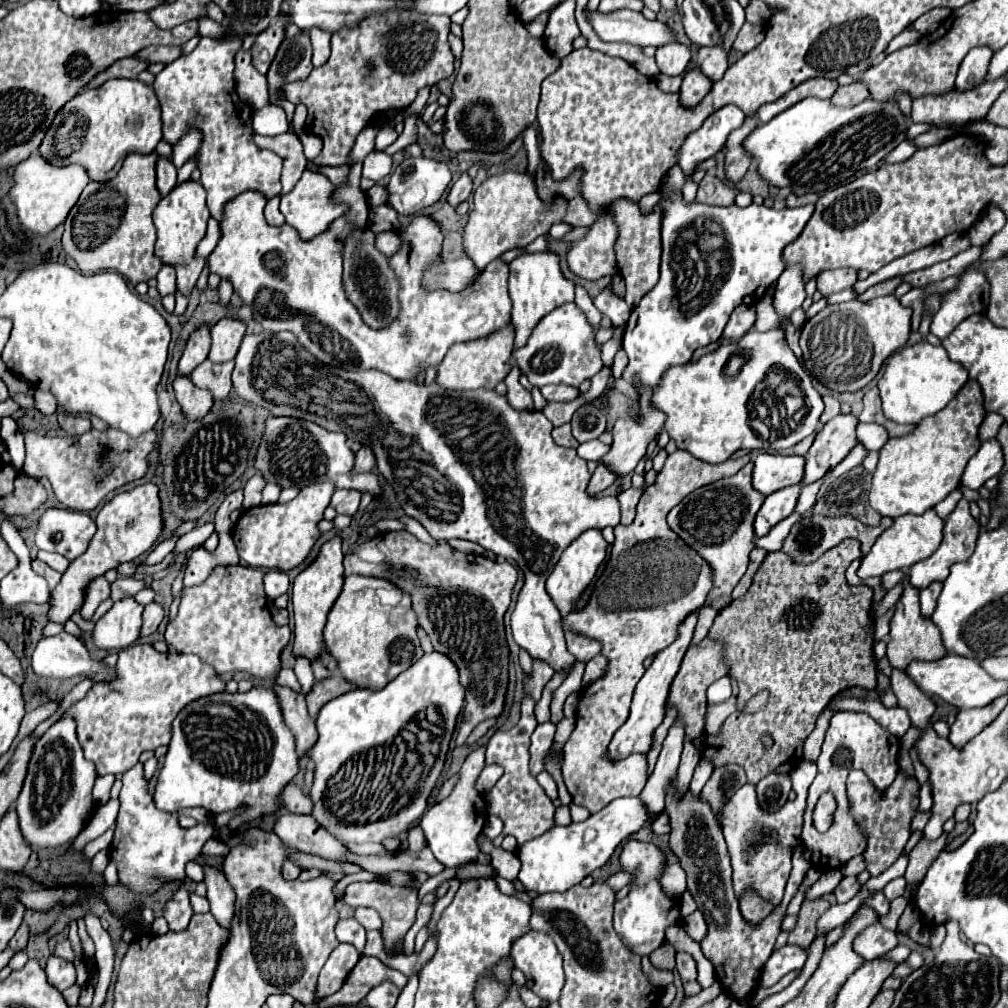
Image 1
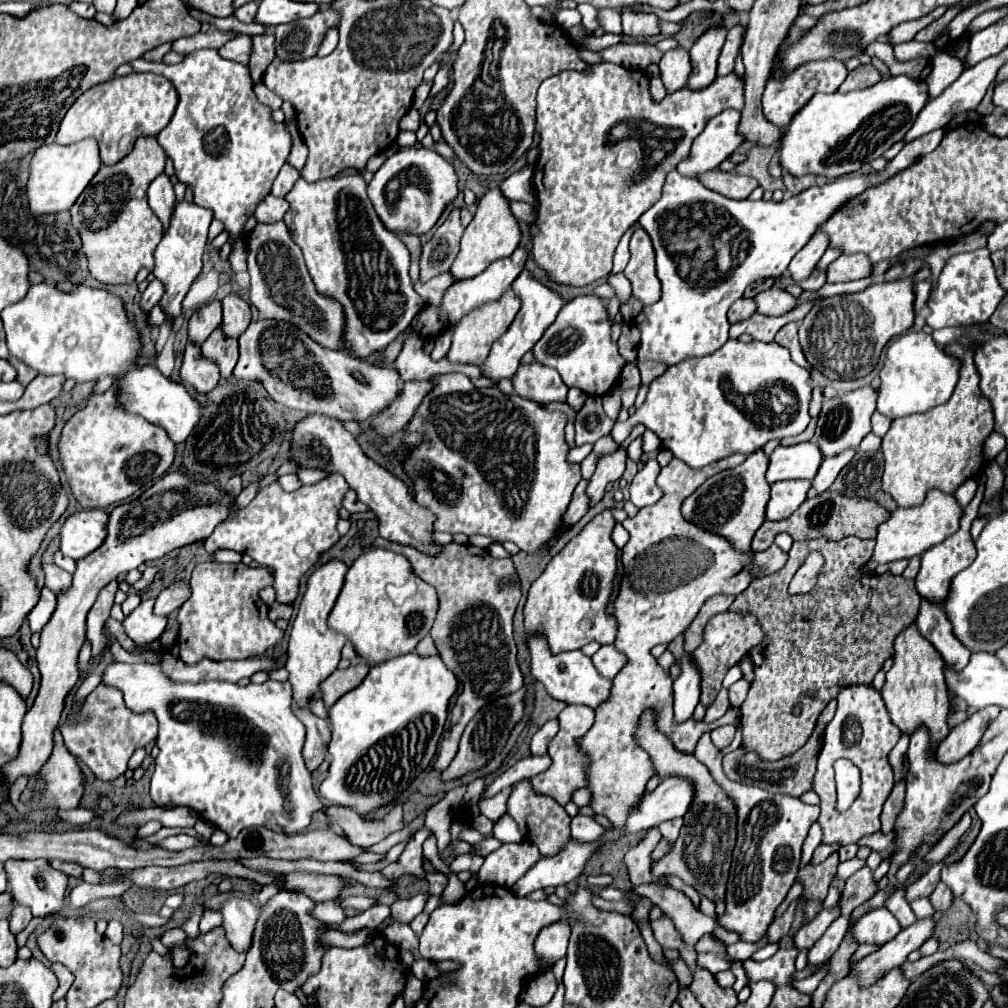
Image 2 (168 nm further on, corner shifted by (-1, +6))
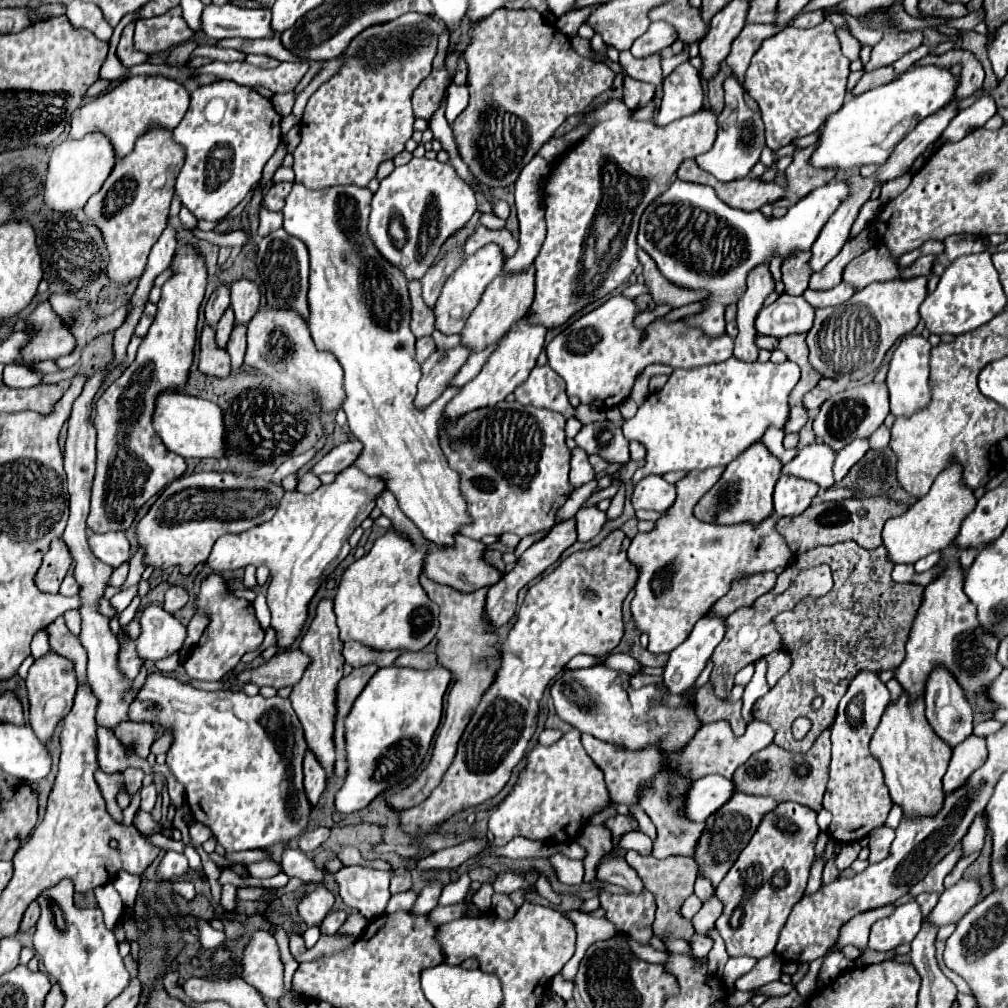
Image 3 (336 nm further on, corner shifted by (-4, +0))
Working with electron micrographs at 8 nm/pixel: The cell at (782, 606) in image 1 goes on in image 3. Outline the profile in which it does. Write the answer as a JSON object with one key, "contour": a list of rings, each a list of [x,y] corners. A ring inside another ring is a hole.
{"contour":[[[854,541],[816,547],[798,555],[796,561],[778,575],[778,583],[772,593],[786,591],[800,571],[824,561],[832,567],[834,587],[826,593],[826,597],[804,599],[796,609],[784,611],[776,617],[776,629],[784,643],[782,649],[792,657],[792,665],[790,671],[756,701],[752,711],[756,719],[774,727],[774,745],[794,753],[806,753],[814,739],[832,725],[838,701],[844,697],[858,671],[870,669],[874,673],[882,673],[894,671],[902,665],[910,625],[918,615],[924,593],[922,585],[896,583],[890,577],[894,563],[886,559],[884,547],[870,551],[862,549]],[[816,695],[824,699],[824,705],[818,711],[812,711],[810,703]],[[798,717],[808,717],[812,721],[812,729],[802,741],[796,741],[790,731],[794,719]]]}

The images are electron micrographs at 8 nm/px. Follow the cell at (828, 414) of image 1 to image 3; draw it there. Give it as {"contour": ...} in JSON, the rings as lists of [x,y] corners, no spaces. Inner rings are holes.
{"contour":[[[796,405],[796,407],[790,409],[790,419],[788,419],[784,431],[786,431],[786,433],[798,433],[798,431],[806,425],[808,419],[810,419],[808,409],[806,409],[804,405]]]}

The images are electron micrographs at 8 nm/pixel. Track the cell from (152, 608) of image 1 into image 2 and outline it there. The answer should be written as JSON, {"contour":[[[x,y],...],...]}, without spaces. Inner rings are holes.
{"contour":[[[171,583],[169,587],[165,587],[159,597],[157,597],[157,603],[155,603],[155,613],[157,615],[169,615],[171,611],[179,609],[191,595],[191,589],[189,589],[189,583]]]}

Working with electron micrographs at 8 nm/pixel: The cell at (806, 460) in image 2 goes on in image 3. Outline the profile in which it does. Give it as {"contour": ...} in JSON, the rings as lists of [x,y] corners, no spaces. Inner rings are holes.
{"contour":[[[822,443],[806,445],[804,449],[798,451],[798,455],[790,463],[782,467],[782,475],[800,477],[828,489],[834,485],[834,477],[832,477],[834,457],[836,453],[828,445]]]}

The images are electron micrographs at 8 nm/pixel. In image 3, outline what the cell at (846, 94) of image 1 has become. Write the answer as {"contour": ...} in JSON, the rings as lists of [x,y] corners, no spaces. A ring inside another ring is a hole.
{"contour":[[[880,67],[880,69],[868,71],[868,73],[862,75],[862,79],[856,83],[856,87],[852,89],[850,95],[860,95],[864,91],[870,91],[874,87],[886,85],[890,81],[894,81],[894,67]]]}

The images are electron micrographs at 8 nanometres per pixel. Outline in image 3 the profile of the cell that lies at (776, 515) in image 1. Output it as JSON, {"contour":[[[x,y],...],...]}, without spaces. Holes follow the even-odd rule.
{"contour":[[[782,475],[774,489],[774,513],[778,517],[796,517],[812,503],[818,489],[810,481]]]}

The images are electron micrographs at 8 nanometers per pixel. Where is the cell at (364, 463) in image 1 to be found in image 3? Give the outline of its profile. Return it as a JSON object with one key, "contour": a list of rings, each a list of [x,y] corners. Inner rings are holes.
{"contour":[[[458,345],[456,349],[448,353],[434,353],[424,365],[422,365],[422,379],[418,383],[418,393],[414,399],[414,405],[418,409],[426,409],[432,401],[436,401],[450,385],[452,377],[456,377],[458,369],[466,363],[468,351]]]}

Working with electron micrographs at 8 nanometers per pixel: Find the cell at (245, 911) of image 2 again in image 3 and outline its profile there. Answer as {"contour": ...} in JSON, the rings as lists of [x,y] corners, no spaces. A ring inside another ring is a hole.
{"contour":[[[254,929],[246,937],[242,951],[242,979],[254,985],[264,997],[280,999],[284,995],[282,985],[284,963],[270,931]]]}

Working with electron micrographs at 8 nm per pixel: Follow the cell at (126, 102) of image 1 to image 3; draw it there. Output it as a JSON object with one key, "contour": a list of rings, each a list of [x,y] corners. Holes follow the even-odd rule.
{"contour":[[[140,75],[140,77],[128,77],[120,81],[114,89],[108,93],[102,93],[94,97],[92,101],[86,101],[80,107],[80,113],[72,119],[72,127],[68,137],[70,139],[82,139],[86,133],[100,131],[106,135],[114,147],[116,159],[122,159],[132,153],[134,143],[140,135],[154,127],[162,127],[166,131],[172,131],[184,117],[190,105],[190,95],[184,89],[184,85],[176,79],[162,77],[162,75]]]}

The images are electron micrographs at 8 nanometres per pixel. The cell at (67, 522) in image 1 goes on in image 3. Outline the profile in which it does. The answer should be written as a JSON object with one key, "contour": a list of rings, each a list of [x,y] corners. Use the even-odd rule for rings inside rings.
{"contour":[[[122,531],[110,533],[92,533],[88,537],[90,551],[106,565],[118,567],[130,559],[130,541]]]}

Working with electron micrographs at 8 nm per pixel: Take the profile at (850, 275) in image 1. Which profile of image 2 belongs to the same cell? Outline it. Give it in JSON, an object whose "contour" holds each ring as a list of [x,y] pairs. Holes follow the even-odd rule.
{"contour":[[[857,253],[857,255],[841,255],[827,267],[827,281],[839,283],[839,281],[855,281],[869,277],[873,273],[871,261]]]}

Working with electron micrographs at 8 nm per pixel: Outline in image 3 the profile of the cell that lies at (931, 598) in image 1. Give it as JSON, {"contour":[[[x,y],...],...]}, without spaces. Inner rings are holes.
{"contour":[[[938,667],[936,671],[932,671],[926,681],[926,717],[936,735],[942,737],[950,747],[956,747],[972,733],[970,703],[966,701],[966,695],[962,695],[962,685],[958,685],[958,681],[946,667]]]}

